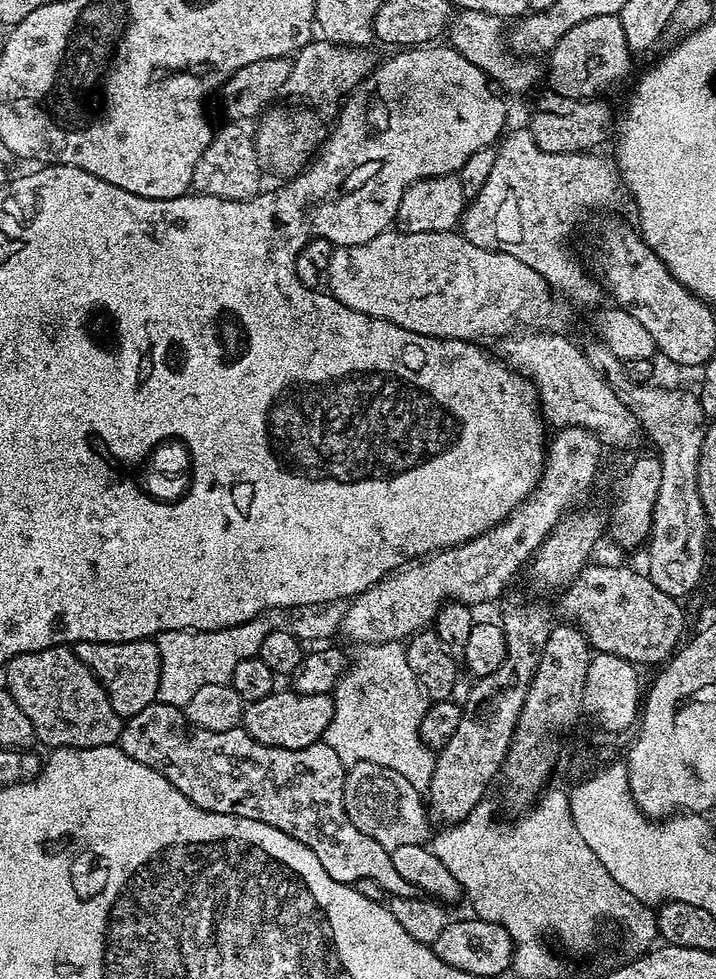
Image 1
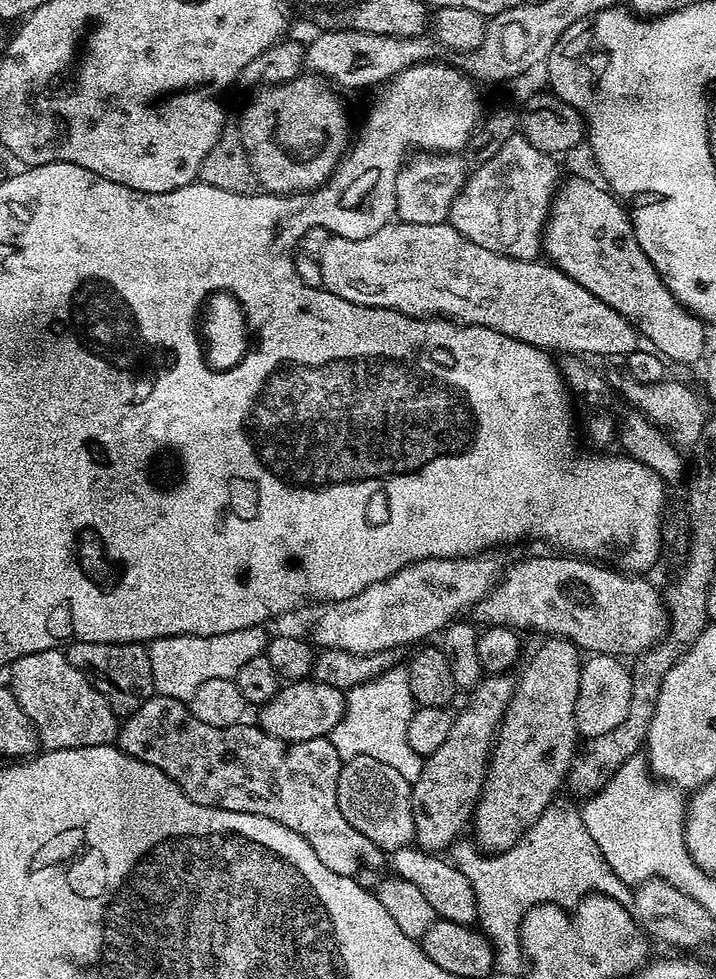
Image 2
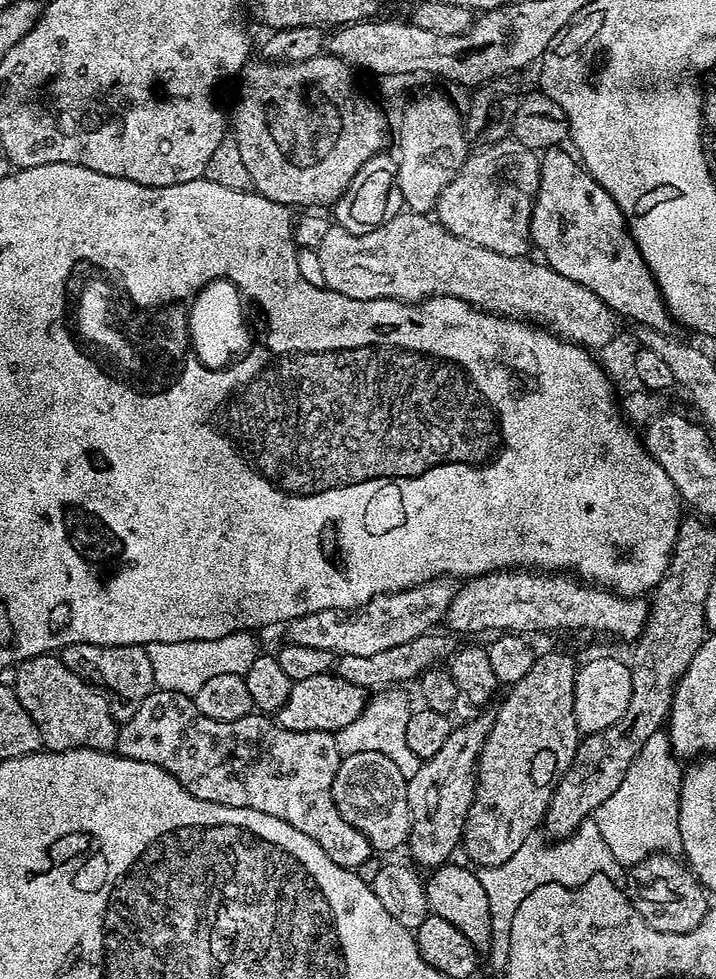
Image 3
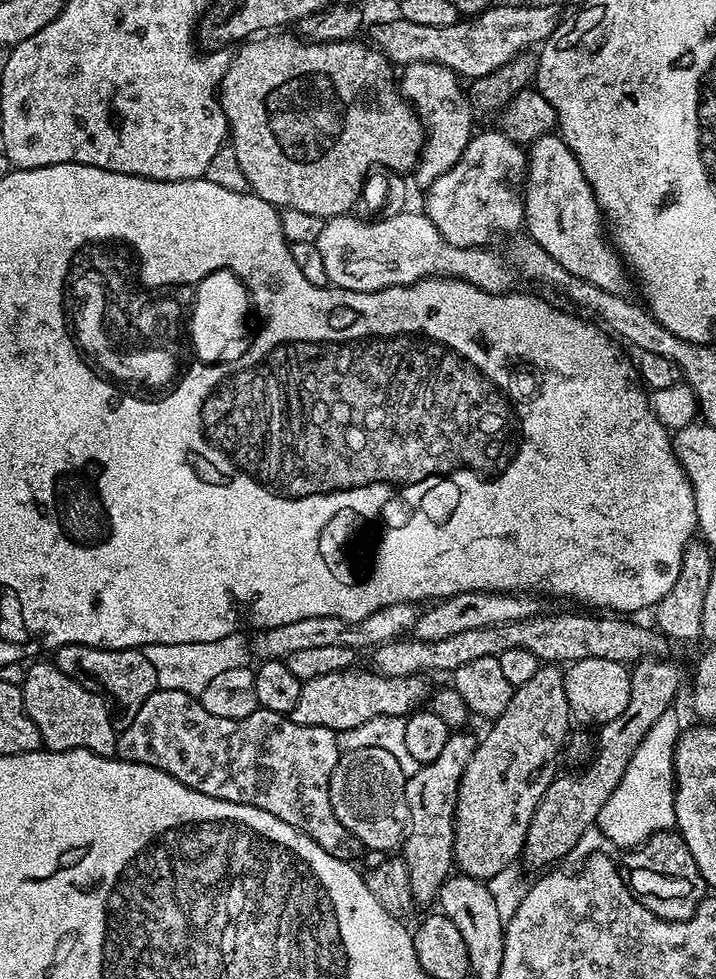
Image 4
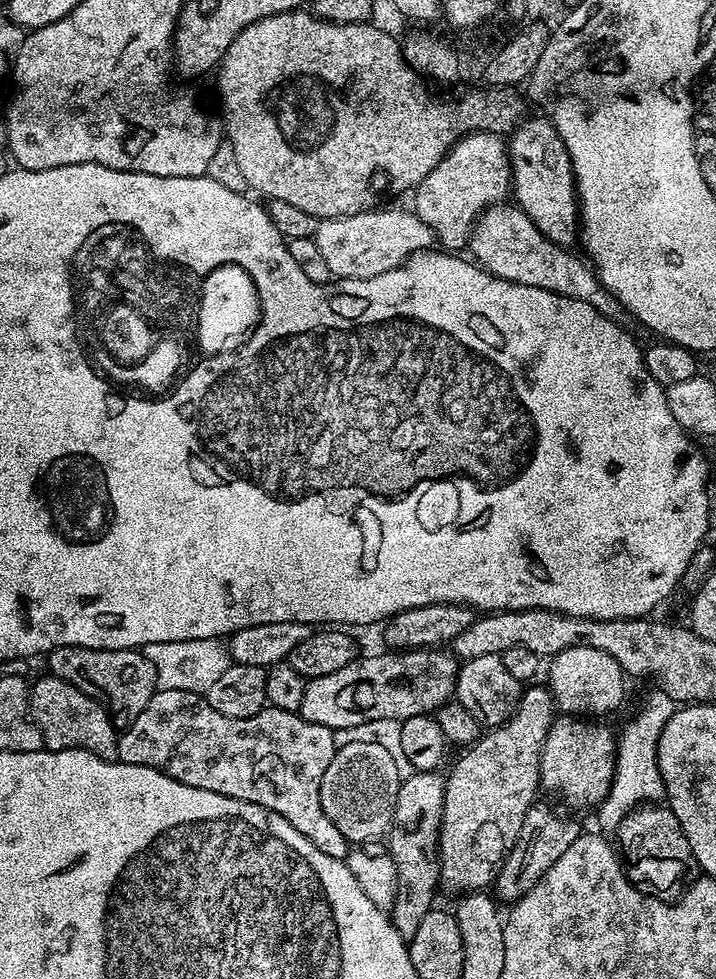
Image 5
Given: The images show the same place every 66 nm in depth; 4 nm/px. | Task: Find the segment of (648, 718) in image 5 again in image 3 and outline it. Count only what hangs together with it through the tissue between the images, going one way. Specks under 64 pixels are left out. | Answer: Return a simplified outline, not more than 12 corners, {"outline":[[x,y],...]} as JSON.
{"outline":[[667,731],[638,750],[596,825],[618,863],[679,845]]}

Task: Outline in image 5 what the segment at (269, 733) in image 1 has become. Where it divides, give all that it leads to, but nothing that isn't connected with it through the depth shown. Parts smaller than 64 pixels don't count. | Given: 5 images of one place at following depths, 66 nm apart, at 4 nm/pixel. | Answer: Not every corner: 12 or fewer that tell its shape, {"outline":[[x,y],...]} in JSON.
{"outline":[[440,648],[351,660],[311,677],[318,726],[405,720],[449,703],[461,665]]}

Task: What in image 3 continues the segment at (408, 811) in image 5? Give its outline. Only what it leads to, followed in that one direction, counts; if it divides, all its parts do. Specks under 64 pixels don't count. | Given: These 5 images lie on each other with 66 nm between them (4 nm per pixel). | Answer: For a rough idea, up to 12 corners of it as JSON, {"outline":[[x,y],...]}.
{"outline":[[493,717],[457,723],[407,780],[413,865],[461,847]]}

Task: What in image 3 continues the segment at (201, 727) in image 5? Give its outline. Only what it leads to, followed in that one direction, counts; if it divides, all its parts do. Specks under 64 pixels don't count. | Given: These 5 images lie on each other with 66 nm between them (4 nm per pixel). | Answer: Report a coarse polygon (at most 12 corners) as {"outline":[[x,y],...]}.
{"outline":[[157,690],[115,751],[194,798],[258,810],[360,870],[333,733],[206,718]]}

